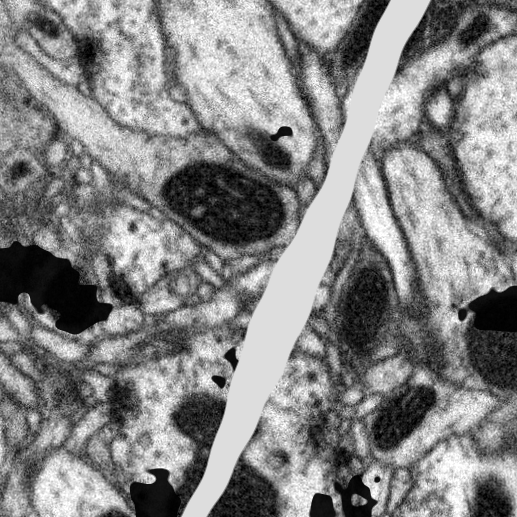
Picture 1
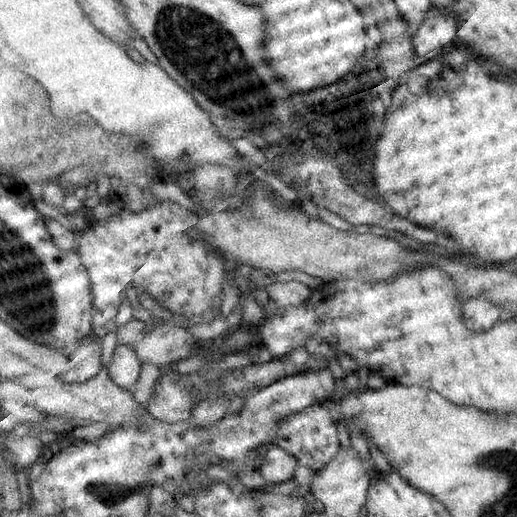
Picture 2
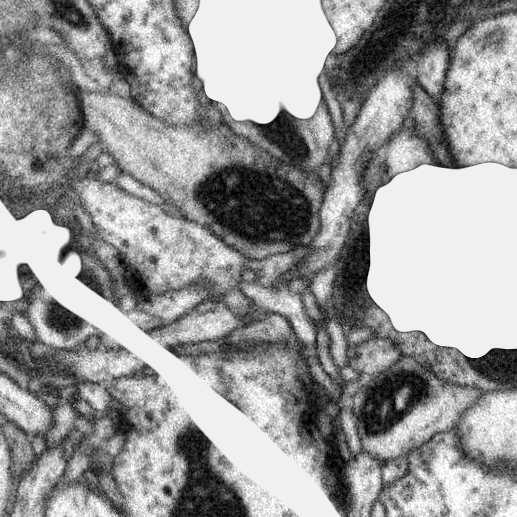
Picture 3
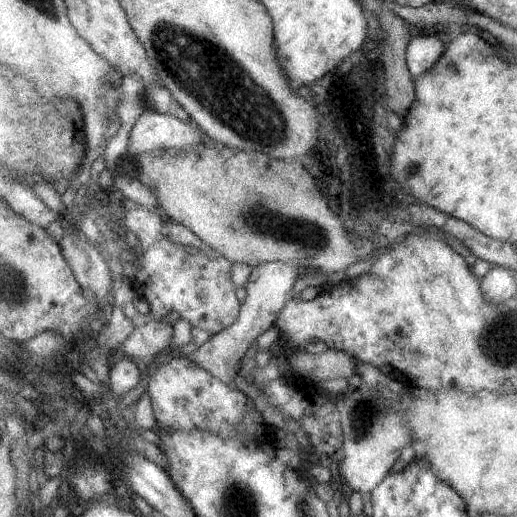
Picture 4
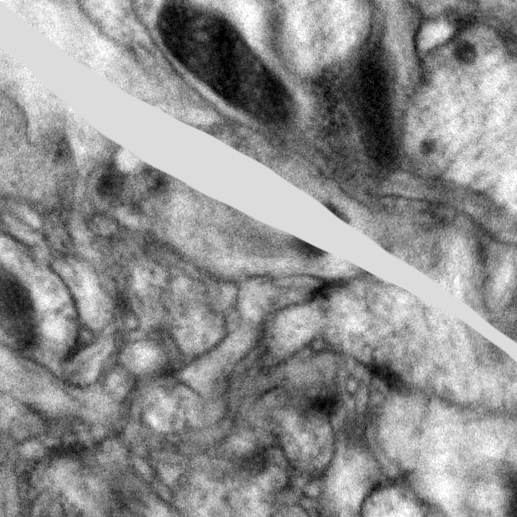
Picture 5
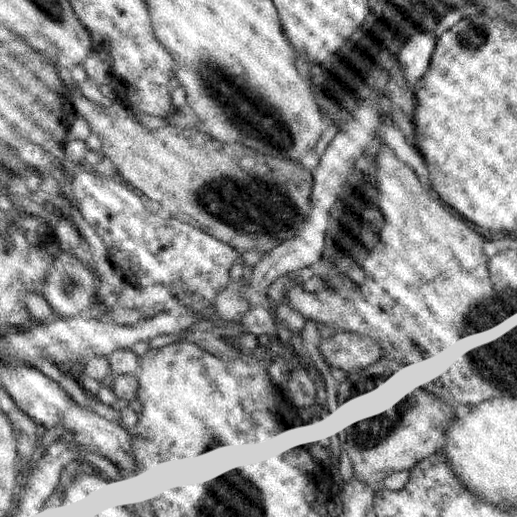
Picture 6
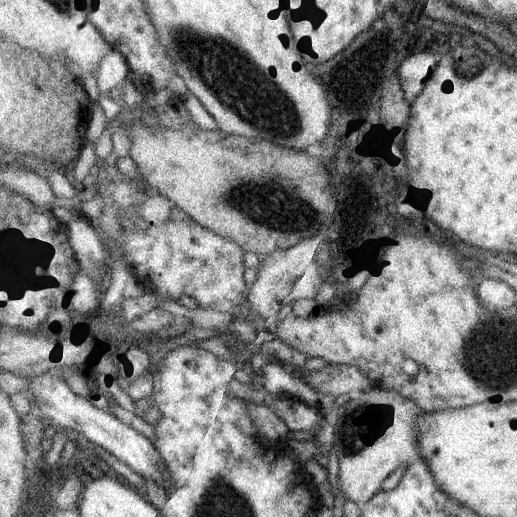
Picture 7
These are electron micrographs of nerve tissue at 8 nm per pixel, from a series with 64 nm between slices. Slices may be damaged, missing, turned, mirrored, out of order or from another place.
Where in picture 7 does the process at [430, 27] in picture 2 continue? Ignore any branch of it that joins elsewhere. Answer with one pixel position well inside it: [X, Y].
[414, 71]

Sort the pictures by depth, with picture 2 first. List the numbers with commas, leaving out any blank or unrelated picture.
2, 5, 4, 7, 6, 3, 1

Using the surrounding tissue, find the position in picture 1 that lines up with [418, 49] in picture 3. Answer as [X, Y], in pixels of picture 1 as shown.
[422, 70]

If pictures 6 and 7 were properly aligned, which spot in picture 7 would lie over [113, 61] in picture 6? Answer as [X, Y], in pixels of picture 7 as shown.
[124, 58]

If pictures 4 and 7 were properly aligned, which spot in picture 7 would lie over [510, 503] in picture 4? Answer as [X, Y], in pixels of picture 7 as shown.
[503, 516]

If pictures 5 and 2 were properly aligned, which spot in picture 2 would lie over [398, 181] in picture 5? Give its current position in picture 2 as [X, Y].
[373, 211]

